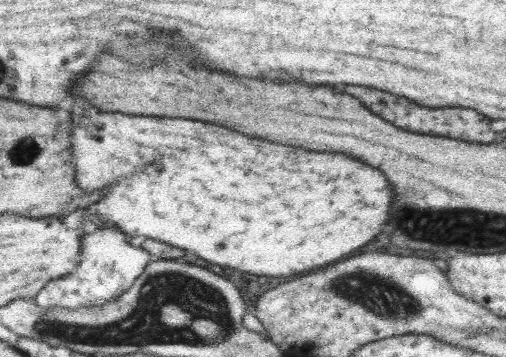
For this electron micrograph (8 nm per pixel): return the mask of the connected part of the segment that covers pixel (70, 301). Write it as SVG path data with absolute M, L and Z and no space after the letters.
M104 221L102 227L96 229L92 226L90 234L85 234L81 238L81 245L78 260L75 269L70 274L62 275L55 278L52 282L48 282L40 292L35 296L35 302L41 309L59 306L65 309L77 309L80 307L97 307L105 302L115 299L118 295L126 292L132 286L132 283L144 272L148 260L150 260L149 252L142 247L136 247L128 243L127 234Z

